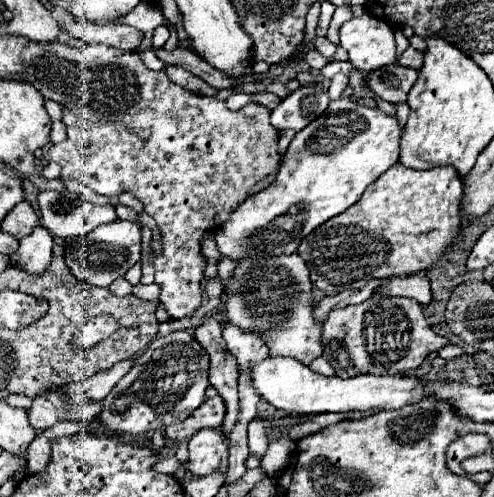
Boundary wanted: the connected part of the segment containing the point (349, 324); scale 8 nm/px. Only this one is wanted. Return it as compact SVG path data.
M374 294L362 304L332 310L324 322L322 344L324 358L334 366L336 376L352 378L356 374L406 374L418 368L428 352L446 346L448 340L432 332L416 300Z

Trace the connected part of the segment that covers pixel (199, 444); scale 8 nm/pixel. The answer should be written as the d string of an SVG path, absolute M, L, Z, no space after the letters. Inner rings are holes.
M218 428L196 432L190 438L188 448L190 448L188 472L194 478L204 478L210 474L224 474L226 472L228 446L226 446L226 436Z

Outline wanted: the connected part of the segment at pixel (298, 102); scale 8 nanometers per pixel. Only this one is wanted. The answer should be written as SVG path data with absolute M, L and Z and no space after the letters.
M312 84L302 86L302 88L298 88L298 90L294 90L292 94L288 94L288 96L272 110L272 126L278 128L280 132L282 132L282 130L288 130L288 128L300 132L300 130L306 128L312 120L316 120L322 112L326 112L328 102L330 102L330 100L328 100L328 94L326 94L320 86L312 86Z

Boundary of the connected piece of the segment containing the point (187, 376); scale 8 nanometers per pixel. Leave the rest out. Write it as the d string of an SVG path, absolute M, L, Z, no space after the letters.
M184 330L172 332L164 338L154 338L142 356L136 358L132 370L112 388L102 400L102 412L96 424L120 434L146 434L164 430L184 422L206 398L208 364L202 346Z

